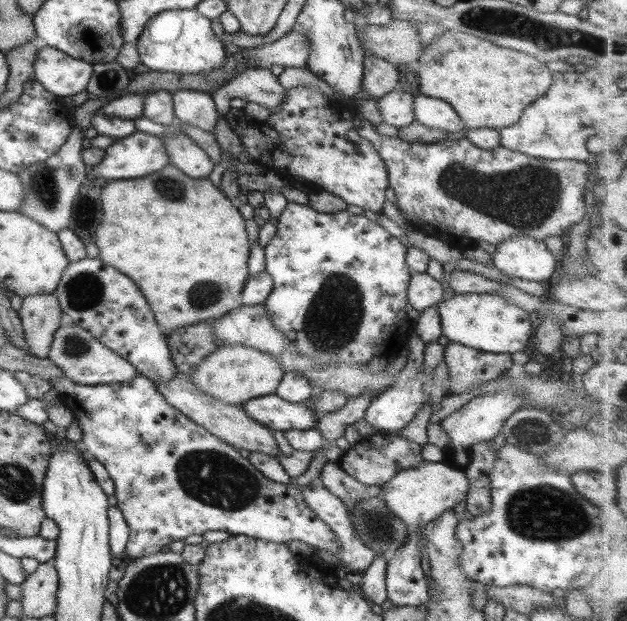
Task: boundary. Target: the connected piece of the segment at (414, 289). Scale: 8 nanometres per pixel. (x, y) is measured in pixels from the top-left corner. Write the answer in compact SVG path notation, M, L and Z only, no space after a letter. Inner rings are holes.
M411 273L407 285L407 302L416 311L424 311L442 301L442 285L430 275Z

